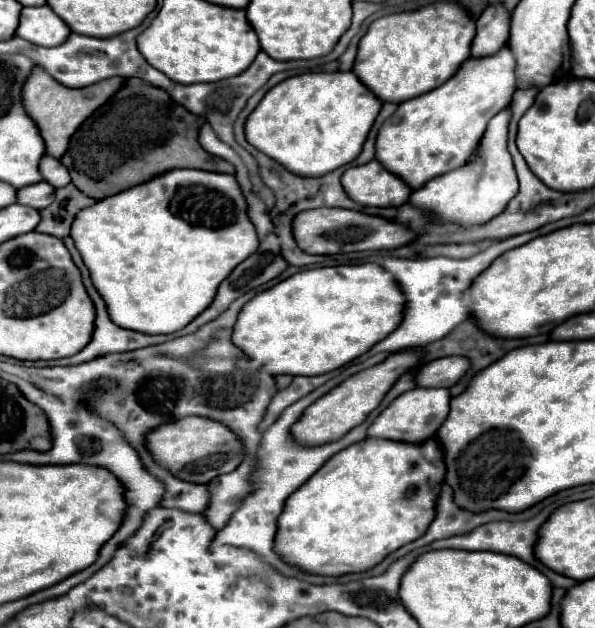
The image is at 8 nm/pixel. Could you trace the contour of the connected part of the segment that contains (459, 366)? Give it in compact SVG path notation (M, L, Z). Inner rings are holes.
M444 357L422 365L414 377L416 387L452 387L470 367L464 357Z

